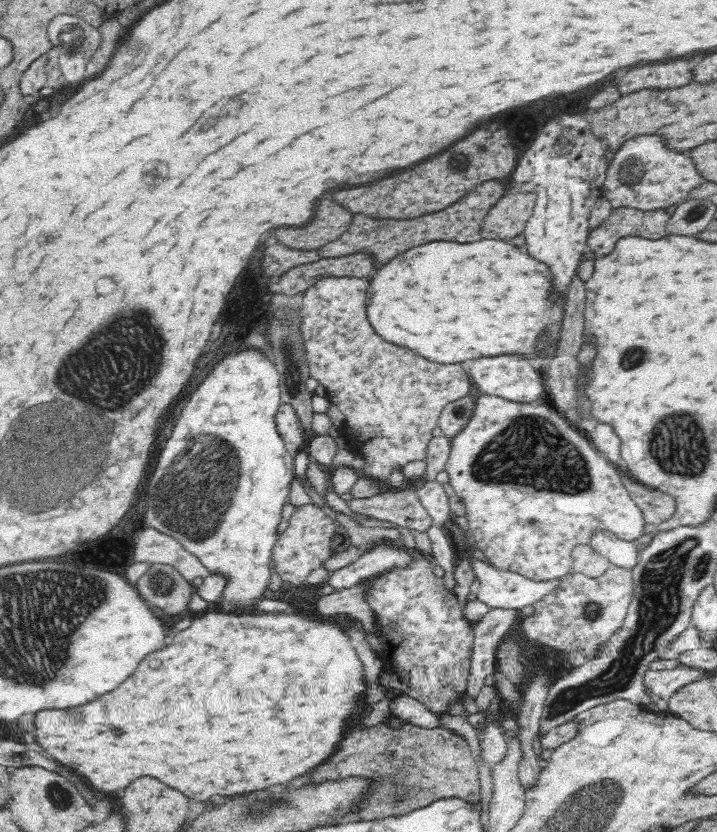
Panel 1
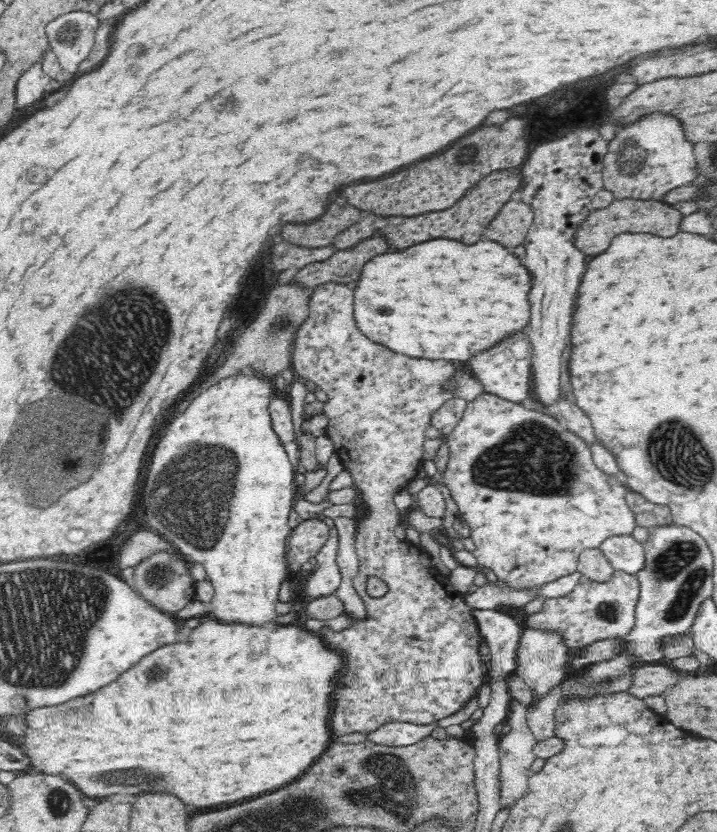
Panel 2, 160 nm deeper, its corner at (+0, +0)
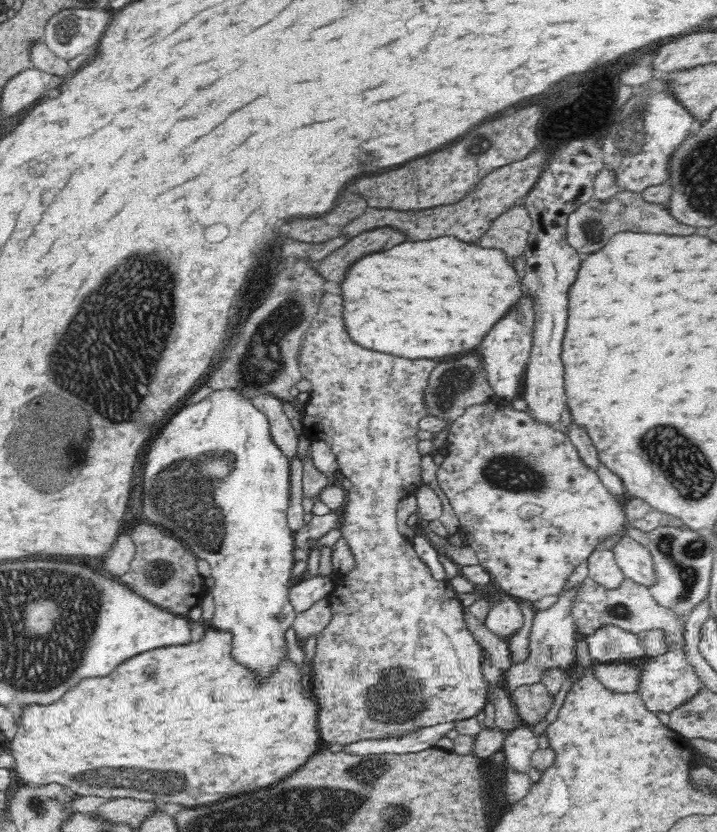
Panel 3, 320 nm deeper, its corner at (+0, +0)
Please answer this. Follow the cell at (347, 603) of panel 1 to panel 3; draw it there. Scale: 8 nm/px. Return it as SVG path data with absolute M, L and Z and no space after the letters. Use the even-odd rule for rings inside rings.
M320 599L306 610L297 613L291 627L302 644L310 636L316 636L332 620L332 617L330 601Z

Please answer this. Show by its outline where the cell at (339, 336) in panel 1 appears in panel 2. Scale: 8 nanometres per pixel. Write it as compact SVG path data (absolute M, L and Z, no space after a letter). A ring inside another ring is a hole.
M324 282L315 288L307 300L308 316L297 327L293 338L290 368L304 380L312 380L326 393L327 401L318 406L330 419L326 435L335 442L334 452L343 466L350 469L353 486L364 492L359 497L363 514L359 517L361 522L355 540L359 569L353 576L353 585L366 605L367 617L353 620L349 628L339 633L328 626L320 630L328 645L338 649L347 662L347 670L344 670L340 680L340 690L336 690L334 698L334 734L369 735L379 726L392 721L438 725L443 718L458 712L487 682L481 678L484 669L479 654L478 617L465 603L464 596L454 592L448 576L435 572L429 566L427 555L421 548L401 542L394 536L402 514L396 508L393 496L408 486L414 472L424 462L424 430L431 425L432 414L444 402L456 397L459 390L455 380L458 369L452 362L432 362L396 354L364 336L354 318L355 298L350 284ZM370 578L386 582L388 592L378 598L368 595L366 582Z

